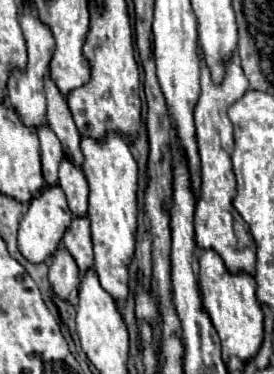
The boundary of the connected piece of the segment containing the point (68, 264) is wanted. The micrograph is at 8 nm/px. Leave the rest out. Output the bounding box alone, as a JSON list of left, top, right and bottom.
[48,250,80,306]

